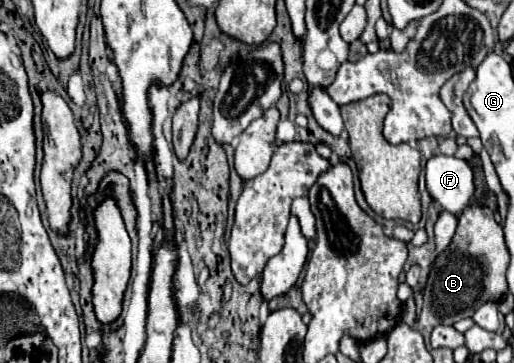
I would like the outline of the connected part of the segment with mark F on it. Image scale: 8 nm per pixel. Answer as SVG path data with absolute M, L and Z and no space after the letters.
M433 155L425 165L427 191L441 207L453 215L459 215L473 195L473 171L457 157Z

